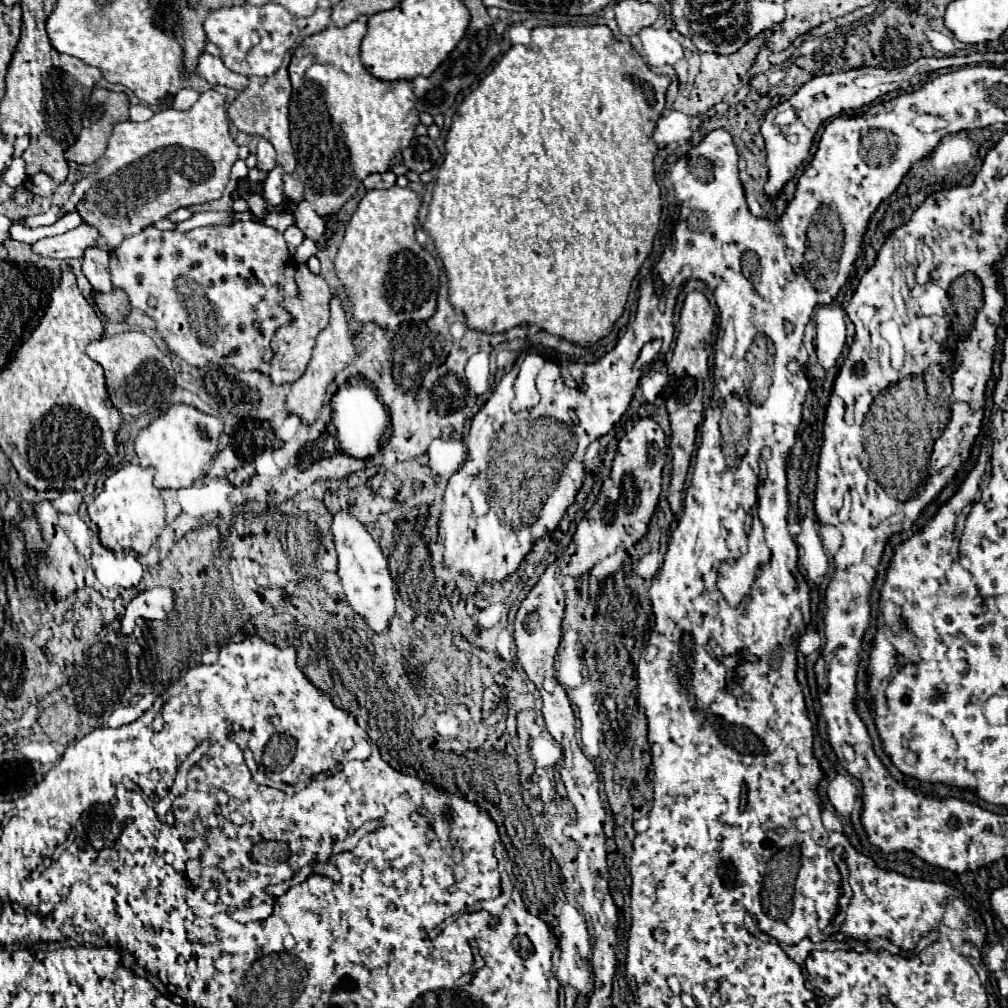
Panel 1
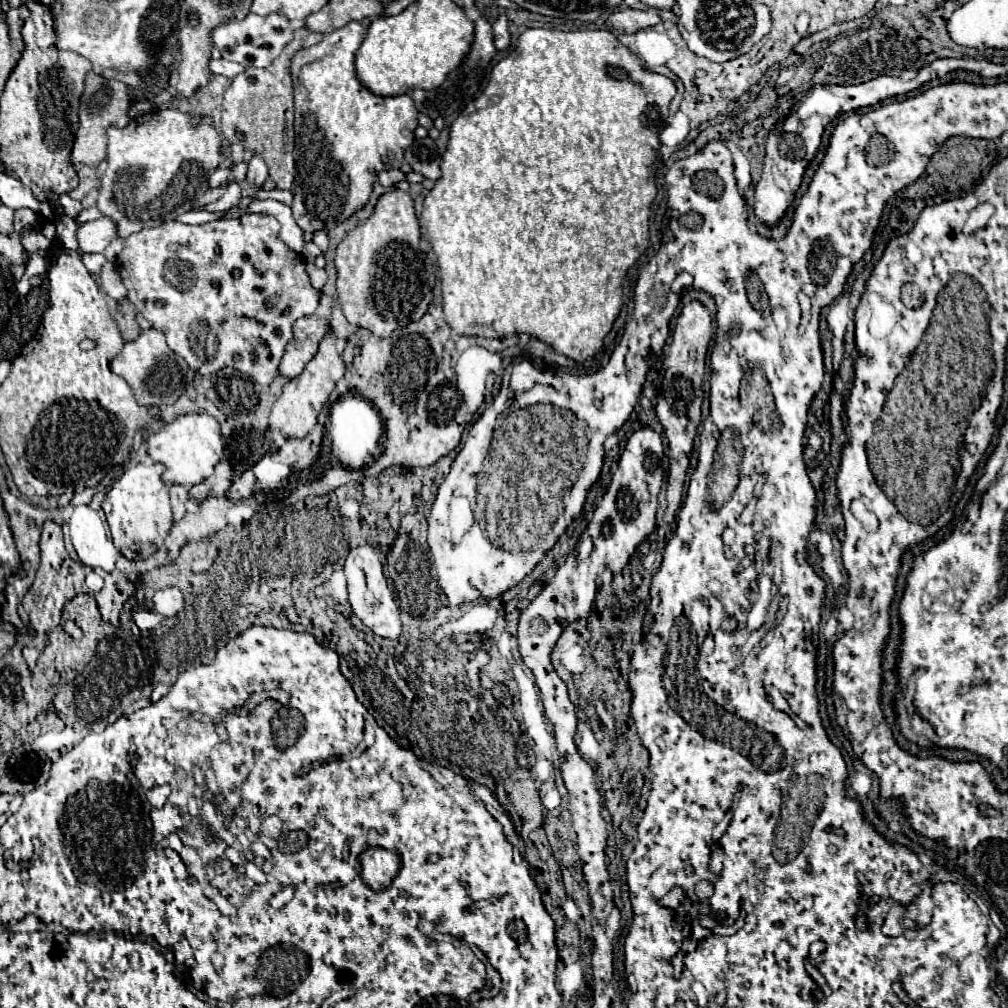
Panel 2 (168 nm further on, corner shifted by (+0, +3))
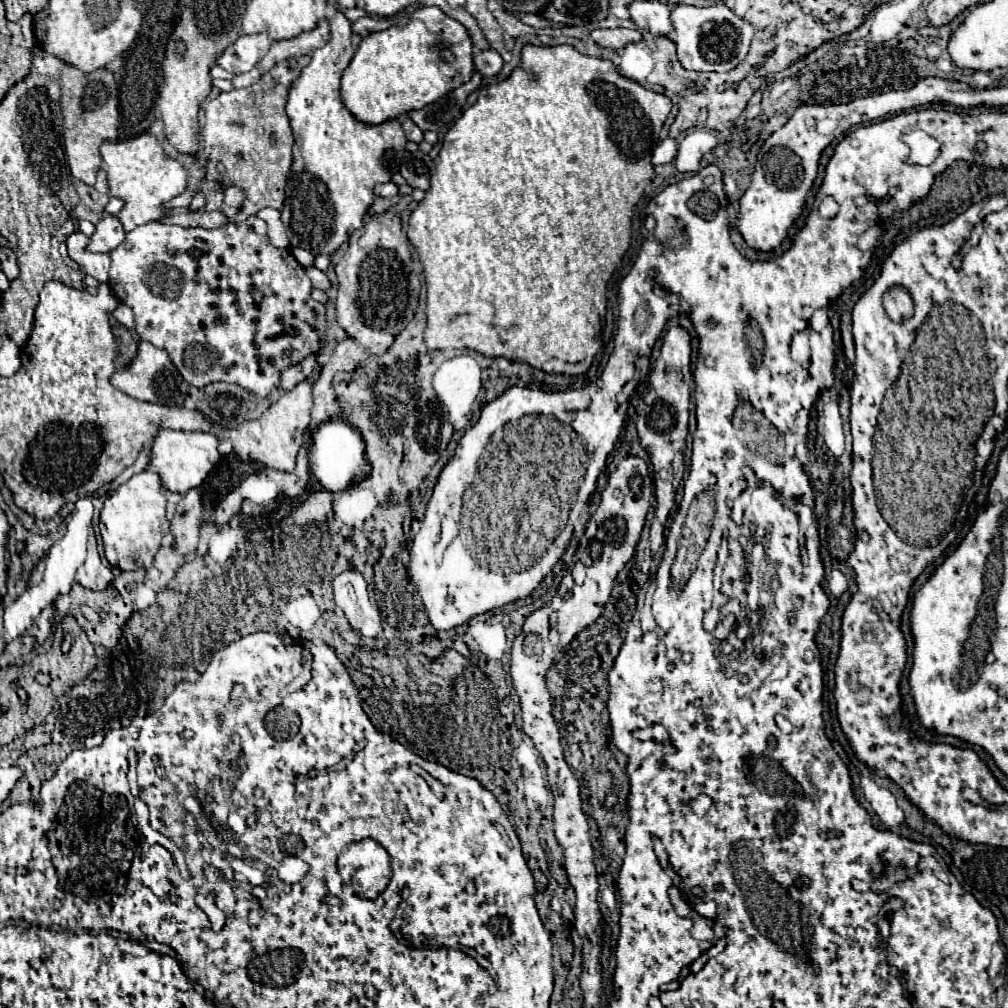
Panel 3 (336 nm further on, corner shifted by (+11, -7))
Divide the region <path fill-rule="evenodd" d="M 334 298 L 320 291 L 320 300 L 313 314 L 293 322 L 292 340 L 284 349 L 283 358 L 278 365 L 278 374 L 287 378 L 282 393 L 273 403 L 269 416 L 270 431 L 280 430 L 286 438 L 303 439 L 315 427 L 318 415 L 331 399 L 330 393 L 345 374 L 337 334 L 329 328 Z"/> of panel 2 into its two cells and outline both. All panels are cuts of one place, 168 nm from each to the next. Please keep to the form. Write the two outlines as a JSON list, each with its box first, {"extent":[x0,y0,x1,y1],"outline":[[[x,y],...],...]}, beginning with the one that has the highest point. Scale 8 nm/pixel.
[{"extent":[278,291,334,380],"outline":[[[320,291],[320,300],[313,314],[293,322],[292,340],[284,349],[283,358],[278,365],[278,374],[291,380],[298,377],[307,363],[313,359],[320,341],[329,331],[334,298]]]},{"extent":[269,329,346,439],"outline":[[[329,329],[320,341],[317,353],[307,363],[303,372],[298,377],[288,380],[284,384],[282,393],[273,403],[272,413],[269,416],[270,431],[280,430],[286,438],[303,439],[315,427],[318,415],[331,399],[330,393],[336,389],[336,384],[345,374],[346,365],[343,363],[337,334]]]}]

